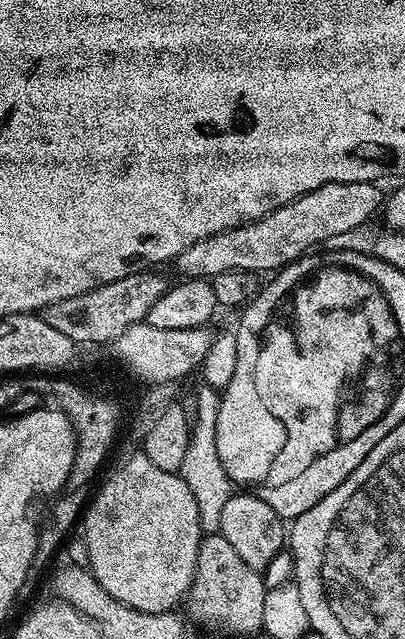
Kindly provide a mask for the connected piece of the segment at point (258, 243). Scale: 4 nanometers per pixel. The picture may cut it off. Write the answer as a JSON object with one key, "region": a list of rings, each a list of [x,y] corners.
{"region":[[[333,182],[307,192],[298,200],[265,214],[260,220],[251,220],[236,228],[213,234],[176,256],[173,267],[183,278],[210,278],[225,274],[225,270],[249,270],[256,274],[274,273],[289,262],[308,255],[311,248],[323,246],[327,238],[342,234],[354,227],[366,225],[370,216],[380,211],[381,196],[374,183]]]}

